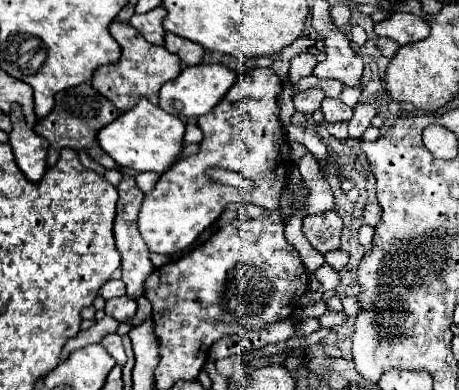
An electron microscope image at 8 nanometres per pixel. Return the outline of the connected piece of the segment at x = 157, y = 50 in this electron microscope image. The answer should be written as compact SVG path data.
M114 21L110 25L110 33L112 37L120 43L122 47L122 57L116 65L108 65L108 67L100 67L96 73L94 73L94 79L92 79L92 85L96 91L100 91L102 95L106 95L116 107L120 113L124 111L130 111L140 97L146 97L150 103L158 103L158 91L164 83L176 79L182 71L182 63L178 59L178 55L166 51L164 47L158 47L158 45L152 45L148 43L132 25L128 23L120 23L120 21Z

